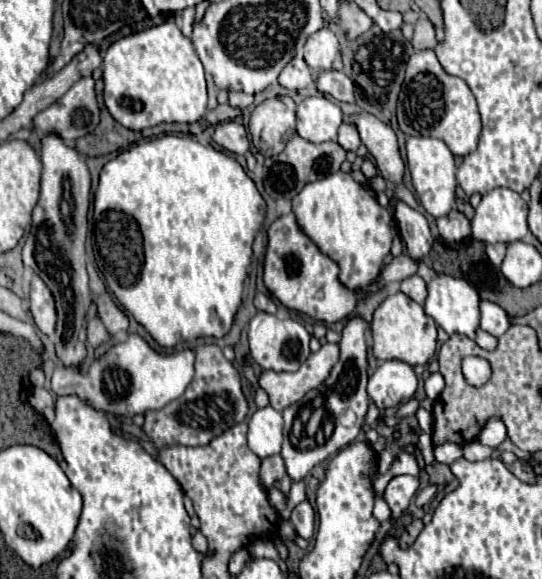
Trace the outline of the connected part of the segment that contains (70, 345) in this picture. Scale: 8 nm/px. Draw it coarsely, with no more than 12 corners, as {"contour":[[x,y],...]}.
{"contour":[[61,135],[41,137],[41,197],[23,265],[57,303],[55,349],[77,367],[91,305],[91,177]]}

